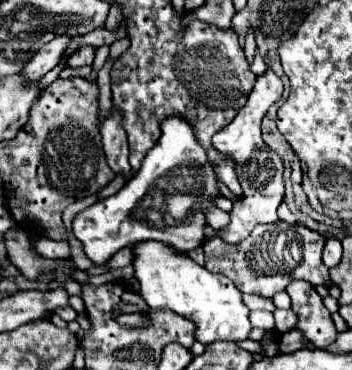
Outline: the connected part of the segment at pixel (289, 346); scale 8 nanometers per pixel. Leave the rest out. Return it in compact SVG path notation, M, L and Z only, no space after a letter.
M293 329L293 331L287 331L287 333L283 333L283 335L279 337L279 349L281 349L281 353L293 353L293 351L297 351L297 349L303 349L303 347L309 347L309 349L313 349L313 345L305 343L303 335L301 335L297 329Z

